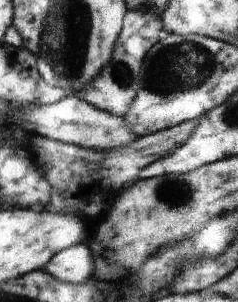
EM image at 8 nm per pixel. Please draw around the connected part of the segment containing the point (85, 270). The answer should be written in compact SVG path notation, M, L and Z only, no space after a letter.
M84 244L72 246L70 250L64 249L55 256L56 258L52 257L52 262L48 262L48 272L56 274L56 278L62 282L82 284L92 276L92 254Z

